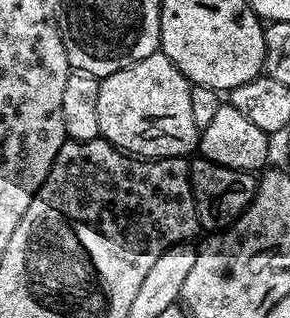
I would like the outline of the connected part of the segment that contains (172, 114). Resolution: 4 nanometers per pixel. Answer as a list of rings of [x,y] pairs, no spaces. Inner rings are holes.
[[[169,53],[108,80],[102,101],[106,136],[146,159],[185,159],[198,154],[203,128],[195,117],[194,86]]]

